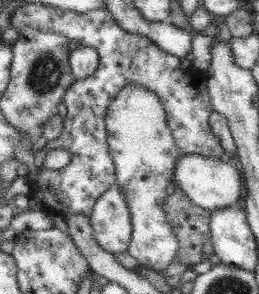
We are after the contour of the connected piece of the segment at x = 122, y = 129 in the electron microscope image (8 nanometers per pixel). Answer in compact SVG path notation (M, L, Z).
M126 85L110 103L105 116L107 130L107 145L115 165L115 183L121 188L124 200L130 211L132 234L128 254L134 256L140 265L145 265L155 271L164 270L174 260L179 249L177 236L166 220L162 205L166 200L166 188L170 186L178 160L184 155L172 136L167 125L166 111L155 93L140 85Z

